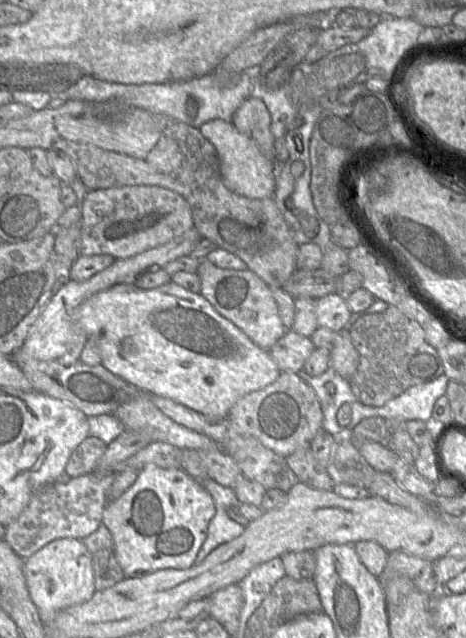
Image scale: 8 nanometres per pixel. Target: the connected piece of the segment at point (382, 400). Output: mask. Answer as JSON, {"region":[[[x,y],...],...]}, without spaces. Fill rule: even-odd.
{"region":[[[394,305],[383,312],[360,317],[349,335],[359,354],[359,365],[348,381],[353,394],[364,405],[383,406],[408,388],[445,374],[437,349],[426,341],[423,327]]]}

